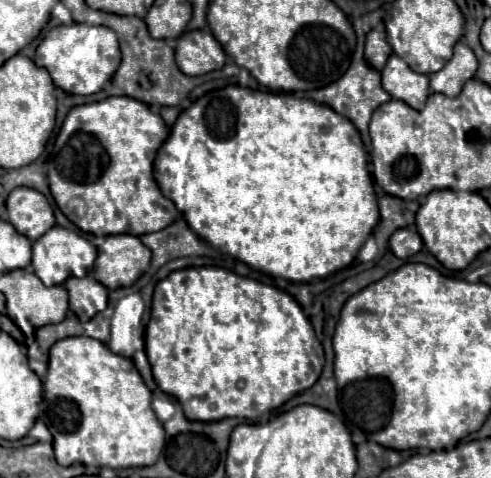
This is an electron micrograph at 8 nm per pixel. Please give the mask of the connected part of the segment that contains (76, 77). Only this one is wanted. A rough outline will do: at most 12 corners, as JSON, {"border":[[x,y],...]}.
{"border":[[87,23],[47,31],[35,65],[55,87],[97,93],[121,63],[117,33]]}

